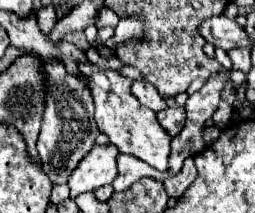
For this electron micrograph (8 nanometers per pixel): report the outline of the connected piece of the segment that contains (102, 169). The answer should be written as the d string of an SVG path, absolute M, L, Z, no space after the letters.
M94 145L92 151L78 163L68 179L70 197L76 197L86 191L94 191L102 185L108 185L118 175L116 157L120 155L118 147L108 145Z

